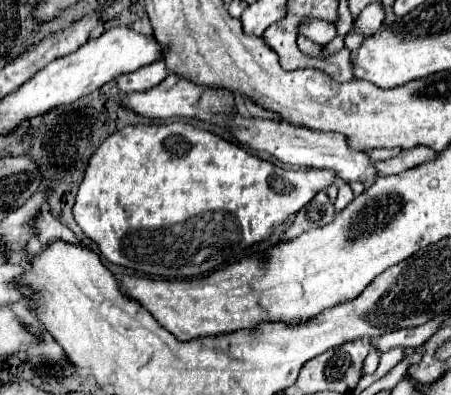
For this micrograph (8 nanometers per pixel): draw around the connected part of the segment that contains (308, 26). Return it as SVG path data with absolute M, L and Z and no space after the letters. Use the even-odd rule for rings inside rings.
M305 18L299 24L299 34L311 38L313 42L325 46L329 44L333 38L337 38L337 28L333 22L327 20L319 20L319 18Z

